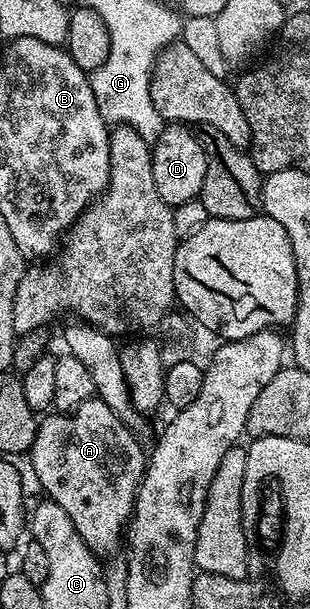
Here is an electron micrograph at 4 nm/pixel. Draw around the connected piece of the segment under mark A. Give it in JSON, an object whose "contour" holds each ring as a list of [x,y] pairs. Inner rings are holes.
{"contour":[[[98,397],[82,401],[73,411],[67,413],[48,413],[37,422],[36,436],[32,442],[30,458],[32,471],[40,482],[43,494],[53,499],[70,517],[74,529],[78,529],[78,537],[86,541],[86,545],[97,557],[112,555],[121,550],[122,536],[132,518],[132,508],[136,505],[136,489],[146,466],[146,451],[140,448],[132,428],[126,426]]]}

